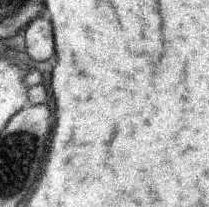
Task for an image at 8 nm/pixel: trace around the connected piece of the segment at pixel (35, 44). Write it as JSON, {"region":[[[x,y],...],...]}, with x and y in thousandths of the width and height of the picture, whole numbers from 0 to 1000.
{"region":[[[215,87],[163,92],[124,145],[124,256],[163,295],[230,295],[263,261],[254,126]]]}

